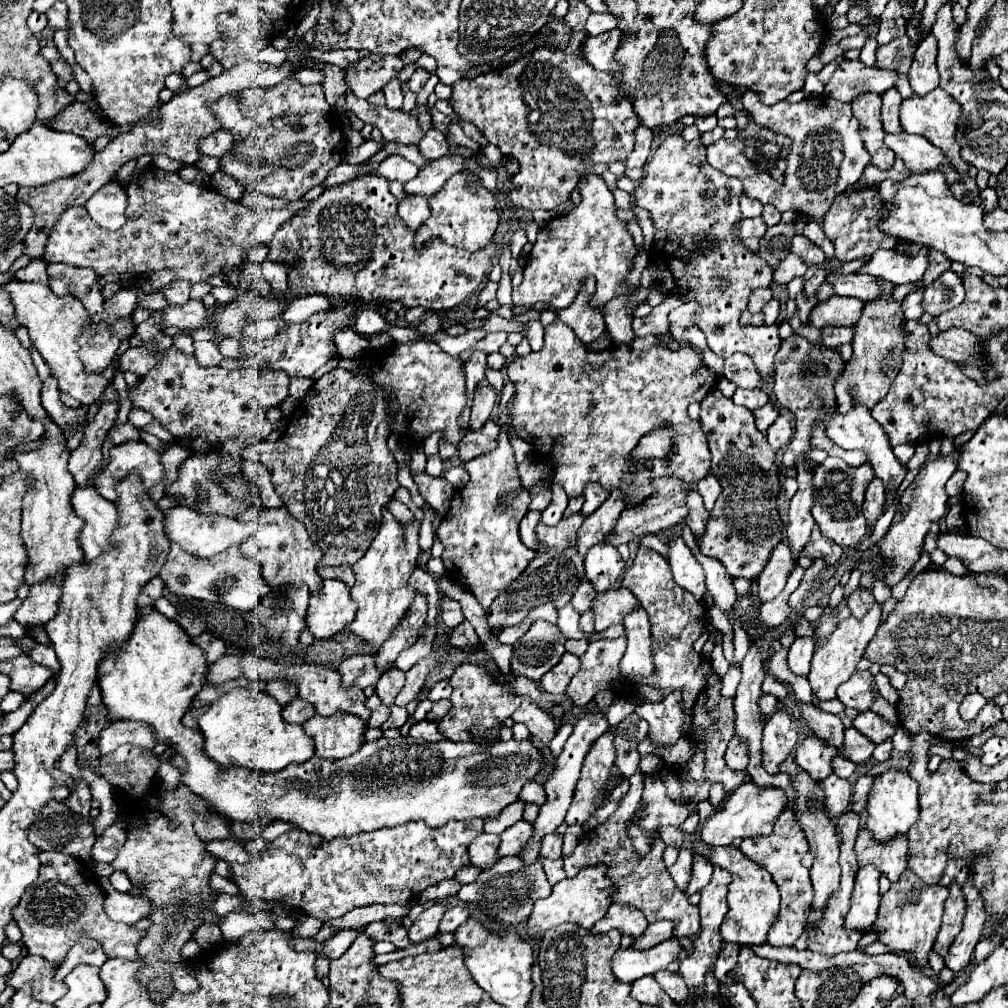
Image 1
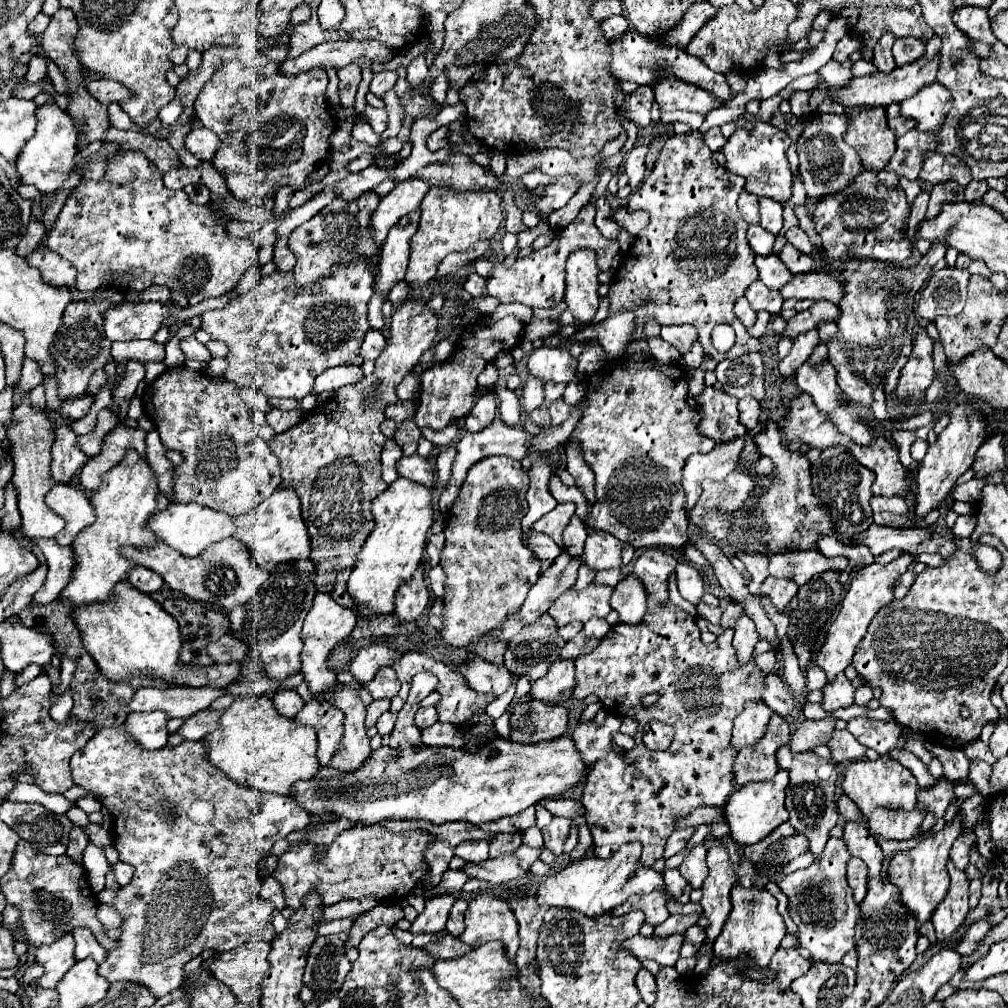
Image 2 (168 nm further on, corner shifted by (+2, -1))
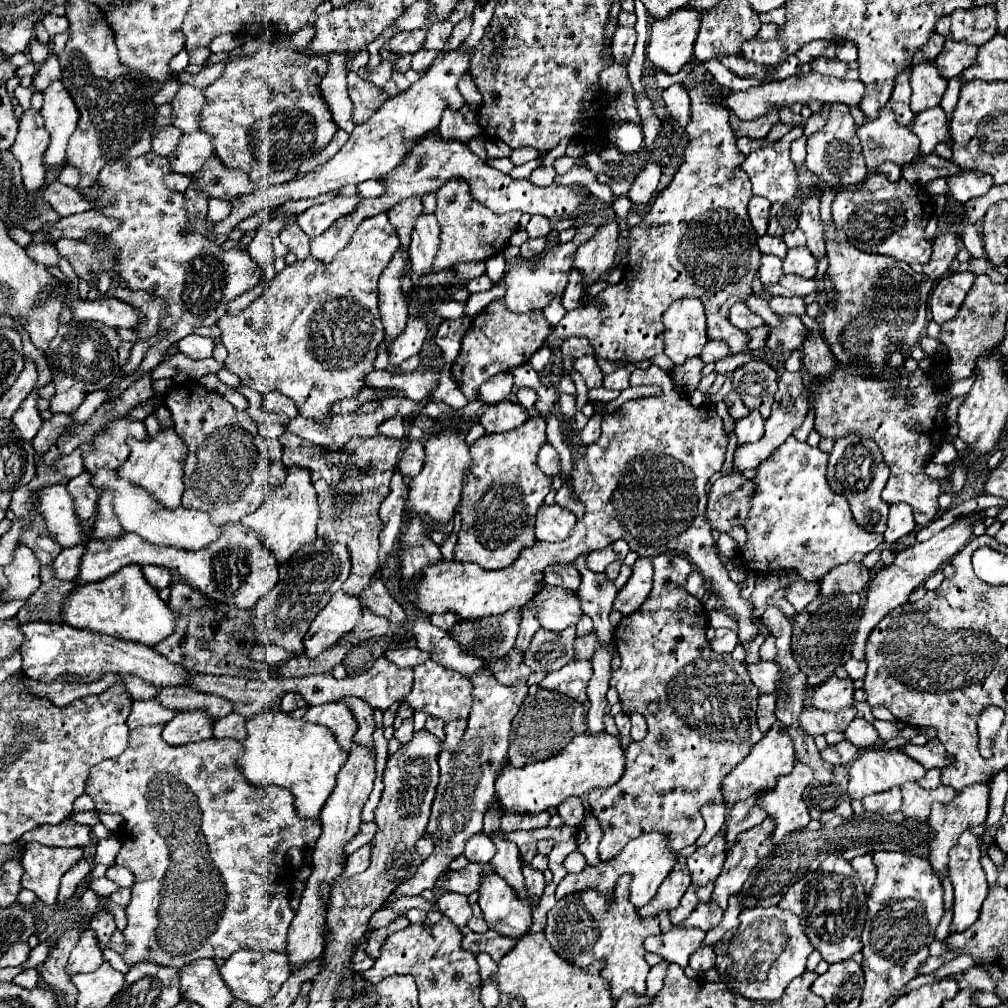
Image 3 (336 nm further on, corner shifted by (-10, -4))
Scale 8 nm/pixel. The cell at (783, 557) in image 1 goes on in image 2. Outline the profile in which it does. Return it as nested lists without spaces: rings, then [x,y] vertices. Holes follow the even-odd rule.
[[[730,600],[730,602],[726,604],[726,608],[724,608],[720,626],[724,626],[724,628],[734,628],[736,620],[738,620],[742,614],[744,614],[744,604],[738,604],[738,602]]]

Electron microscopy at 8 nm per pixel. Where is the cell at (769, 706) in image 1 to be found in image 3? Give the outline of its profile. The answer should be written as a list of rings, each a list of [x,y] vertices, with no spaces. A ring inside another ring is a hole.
[[[672,553],[658,555],[654,563],[654,587],[648,599],[634,613],[624,616],[614,629],[614,645],[622,657],[622,665],[612,673],[610,687],[620,695],[624,713],[640,713],[648,721],[648,735],[640,743],[626,749],[626,771],[622,779],[608,789],[592,789],[588,795],[592,815],[600,821],[604,837],[600,841],[600,859],[616,857],[624,845],[636,835],[658,831],[670,837],[670,847],[680,851],[694,845],[702,831],[700,807],[708,801],[722,801],[722,779],[750,753],[764,737],[756,725],[758,687],[750,681],[744,663],[736,663],[730,653],[714,653],[706,639],[706,611],[702,603],[688,595],[685,584],[692,573],[688,559]],[[656,701],[658,713],[650,713],[648,705]]]

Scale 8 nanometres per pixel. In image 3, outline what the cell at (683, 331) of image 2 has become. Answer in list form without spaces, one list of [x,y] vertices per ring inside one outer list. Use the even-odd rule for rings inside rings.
[[[708,341],[706,347],[700,353],[700,359],[704,363],[716,363],[716,361],[720,361],[724,357],[730,357],[730,355],[732,355],[732,351],[724,341]]]

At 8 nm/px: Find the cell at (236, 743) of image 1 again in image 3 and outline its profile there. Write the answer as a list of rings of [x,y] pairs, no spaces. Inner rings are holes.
[[[266,711],[246,721],[248,737],[242,743],[246,753],[238,761],[244,777],[252,785],[282,785],[294,795],[296,813],[302,819],[318,819],[320,811],[330,797],[336,775],[348,759],[340,749],[332,731],[324,725],[314,725],[302,719],[292,719],[282,711]]]

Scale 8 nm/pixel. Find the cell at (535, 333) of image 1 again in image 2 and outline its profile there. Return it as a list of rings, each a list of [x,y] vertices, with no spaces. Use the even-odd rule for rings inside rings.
[[[542,346],[528,356],[528,370],[538,378],[552,382],[568,384],[578,374],[576,364],[578,360],[564,348]]]

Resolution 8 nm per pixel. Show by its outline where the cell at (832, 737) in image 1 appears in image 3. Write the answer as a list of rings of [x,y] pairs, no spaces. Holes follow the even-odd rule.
[[[774,661],[748,663],[748,675],[760,693],[774,693],[778,679],[778,665]]]

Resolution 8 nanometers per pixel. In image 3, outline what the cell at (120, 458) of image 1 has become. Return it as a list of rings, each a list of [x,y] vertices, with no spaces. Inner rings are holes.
[[[120,417],[108,423],[104,429],[96,433],[96,437],[92,437],[90,441],[92,451],[84,455],[84,469],[90,473],[94,473],[100,467],[118,469],[130,453],[130,447],[126,445],[128,437],[144,439],[146,437],[144,423],[128,419],[128,417]]]

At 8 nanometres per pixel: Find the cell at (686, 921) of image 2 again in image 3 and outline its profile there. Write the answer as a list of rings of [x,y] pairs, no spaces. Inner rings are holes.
[[[708,901],[708,903],[698,903],[696,909],[680,923],[684,927],[696,927],[702,931],[708,931],[712,927],[716,927],[722,921],[722,909],[716,907],[716,903]]]

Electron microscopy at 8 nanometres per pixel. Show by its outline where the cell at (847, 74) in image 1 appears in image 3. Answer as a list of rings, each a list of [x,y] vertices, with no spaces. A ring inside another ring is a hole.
[[[818,57],[810,63],[812,71],[820,73],[820,75],[834,75],[834,77],[844,77],[848,71],[848,65],[838,61],[838,59],[828,59],[828,57]]]

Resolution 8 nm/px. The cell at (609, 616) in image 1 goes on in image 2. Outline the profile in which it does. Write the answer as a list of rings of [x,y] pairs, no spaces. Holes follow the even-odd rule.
[[[586,586],[584,590],[564,592],[548,610],[558,626],[566,626],[574,620],[586,624],[592,618],[606,618],[612,610],[610,596],[614,592],[614,586]]]

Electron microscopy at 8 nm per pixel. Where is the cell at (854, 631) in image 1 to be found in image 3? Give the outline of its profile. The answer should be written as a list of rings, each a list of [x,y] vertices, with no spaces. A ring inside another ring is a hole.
[[[982,509],[972,511],[968,515],[962,515],[952,525],[948,525],[946,529],[942,529],[940,533],[936,533],[934,537],[930,537],[928,541],[918,543],[918,545],[914,545],[914,547],[898,553],[892,565],[882,567],[874,575],[874,579],[870,583],[870,589],[868,589],[868,601],[866,601],[866,607],[864,607],[864,615],[860,619],[860,627],[858,627],[856,635],[854,635],[854,643],[856,643],[854,651],[852,651],[854,659],[864,659],[864,643],[866,643],[870,631],[878,625],[878,621],[884,615],[888,615],[892,609],[904,605],[914,589],[918,589],[920,585],[924,585],[924,581],[930,575],[934,575],[942,565],[950,563],[950,559],[970,541],[970,537],[972,537],[972,525],[978,523],[978,521],[984,521],[984,519],[986,519],[986,513]]]

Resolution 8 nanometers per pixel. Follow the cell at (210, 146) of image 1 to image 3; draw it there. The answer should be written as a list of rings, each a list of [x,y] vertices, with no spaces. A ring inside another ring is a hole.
[[[194,131],[180,137],[178,147],[172,151],[168,161],[174,173],[194,175],[212,153],[214,153],[212,137],[208,137],[204,131]]]

